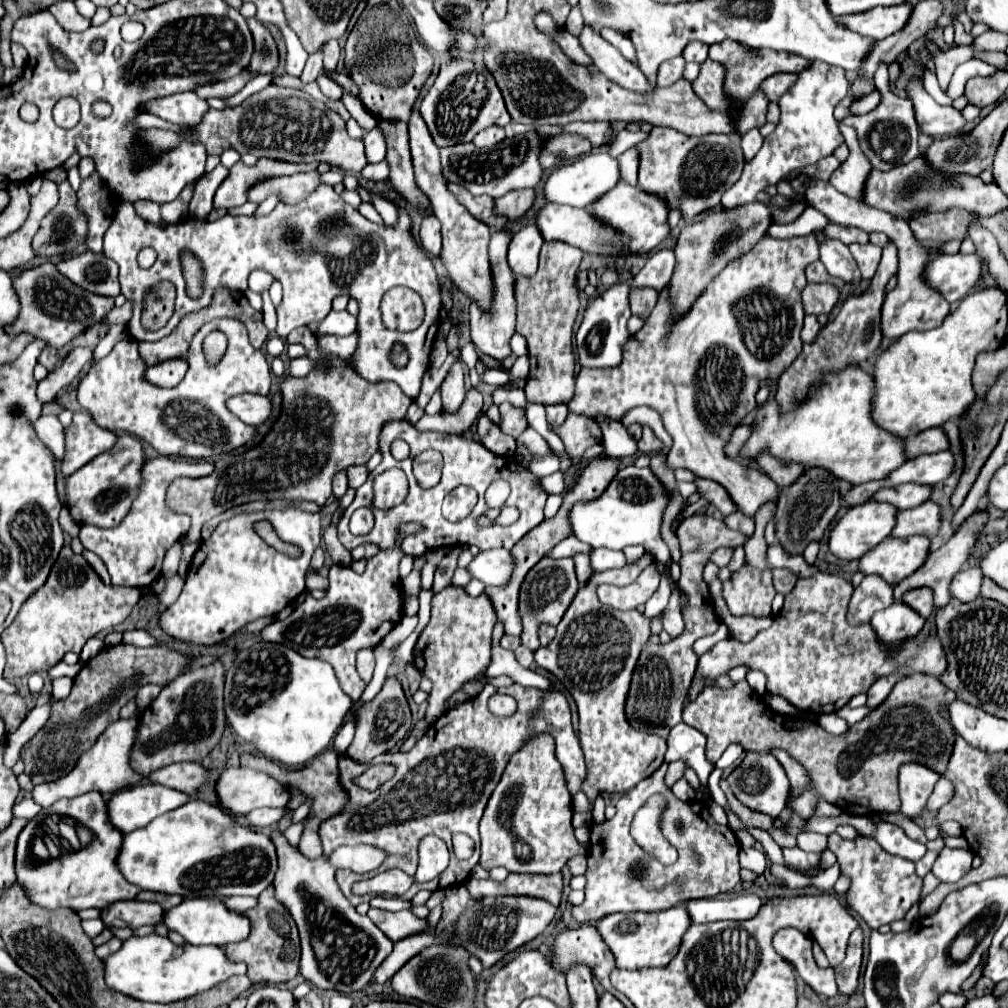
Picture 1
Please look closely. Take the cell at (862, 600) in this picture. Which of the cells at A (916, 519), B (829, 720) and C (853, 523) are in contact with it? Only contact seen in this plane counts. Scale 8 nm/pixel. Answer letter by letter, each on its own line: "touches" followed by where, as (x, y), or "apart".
A: apart
B: apart
C: apart

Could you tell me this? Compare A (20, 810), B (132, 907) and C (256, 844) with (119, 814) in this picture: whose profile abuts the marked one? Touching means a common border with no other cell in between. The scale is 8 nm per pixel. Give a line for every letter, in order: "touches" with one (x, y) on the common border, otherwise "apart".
A: apart
B: apart
C: touches (157, 817)

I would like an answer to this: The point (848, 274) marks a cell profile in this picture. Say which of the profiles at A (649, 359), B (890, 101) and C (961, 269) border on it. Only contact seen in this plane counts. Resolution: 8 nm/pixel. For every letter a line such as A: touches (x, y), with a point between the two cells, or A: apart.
A: touches (819, 249)
B: apart
C: apart

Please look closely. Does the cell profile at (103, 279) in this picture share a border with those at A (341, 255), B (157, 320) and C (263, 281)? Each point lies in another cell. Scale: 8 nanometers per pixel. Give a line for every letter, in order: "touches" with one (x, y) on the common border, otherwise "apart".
A: touches (117, 269)
B: apart
C: apart

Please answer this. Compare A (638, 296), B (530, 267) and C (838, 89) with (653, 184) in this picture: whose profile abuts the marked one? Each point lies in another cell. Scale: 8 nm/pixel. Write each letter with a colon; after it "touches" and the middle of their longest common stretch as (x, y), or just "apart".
A: apart
B: apart
C: touches (733, 184)

